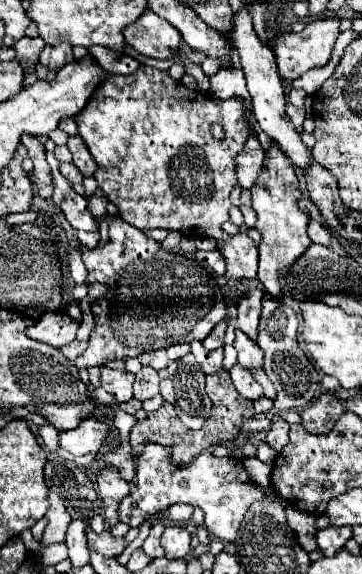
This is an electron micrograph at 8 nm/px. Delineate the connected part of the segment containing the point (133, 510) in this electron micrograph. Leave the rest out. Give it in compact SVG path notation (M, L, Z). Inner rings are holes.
M147 443L141 457L135 461L137 467L137 489L123 499L119 505L119 521L129 527L141 527L147 515L163 511L175 503L189 503L193 507L201 507L205 513L205 525L211 535L221 541L235 541L239 533L239 525L243 521L245 511L253 501L263 497L257 485L247 475L245 467L237 459L217 459L213 455L199 455L187 467L175 467L169 459L169 447L159 447L155 443Z

